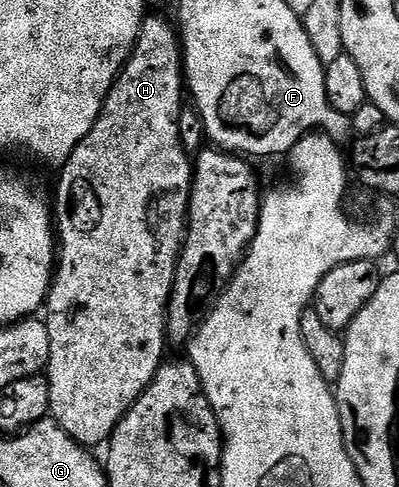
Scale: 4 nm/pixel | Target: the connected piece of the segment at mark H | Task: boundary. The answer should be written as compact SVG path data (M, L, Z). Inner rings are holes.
M146 18L141 24L137 44L125 62L125 68L117 75L113 88L107 93L103 109L87 137L79 141L75 153L60 168L61 180L57 183L57 203L55 199L55 238L59 248L53 273L53 285L45 299L43 322L47 337L51 337L51 357L47 368L49 380L49 415L61 426L76 443L86 449L96 448L96 443L104 444L112 435L119 421L139 401L139 397L151 385L157 370L163 366L167 348L167 320L169 317L169 298L173 292L173 282L177 272L177 259L187 234L189 213L189 192L193 189L193 168L191 155L185 151L180 141L179 117L183 110L181 95L186 94L185 68L181 57L181 41L178 32L161 19Z

